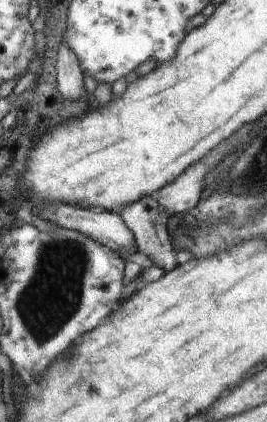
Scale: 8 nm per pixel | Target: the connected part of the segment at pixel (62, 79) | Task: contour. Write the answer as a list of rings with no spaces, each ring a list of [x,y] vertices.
[[[61,37],[61,45],[56,55],[56,71],[57,91],[61,93],[62,99],[78,101],[85,97],[83,71],[75,53],[65,45],[65,37]]]

